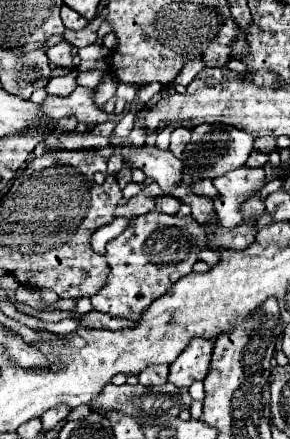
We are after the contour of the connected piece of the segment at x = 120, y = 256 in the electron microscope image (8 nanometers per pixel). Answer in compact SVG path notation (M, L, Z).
M258 195L248 199L242 207L244 223L234 231L224 231L218 225L216 235L208 235L208 229L200 227L192 217L170 217L166 213L152 211L148 215L140 215L128 223L128 227L112 241L106 243L106 261L110 267L106 285L92 295L92 307L96 311L110 313L114 317L140 319L142 311L158 297L162 297L178 279L192 273L192 265L198 261L198 253L202 249L220 247L220 249L246 249L256 237L256 225L248 225L250 217L260 217L266 209Z

